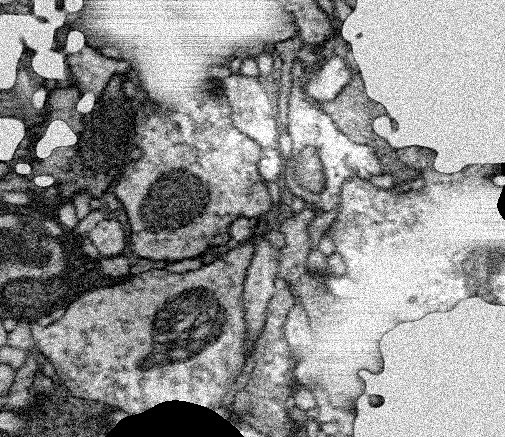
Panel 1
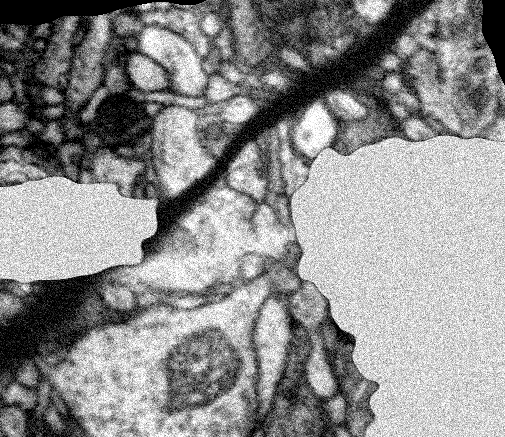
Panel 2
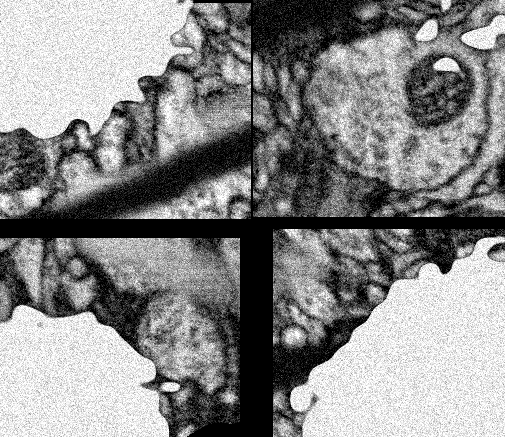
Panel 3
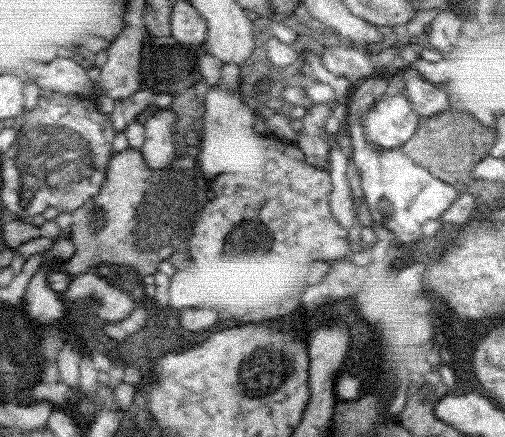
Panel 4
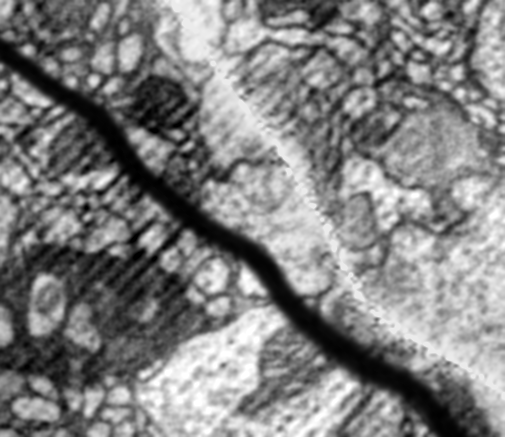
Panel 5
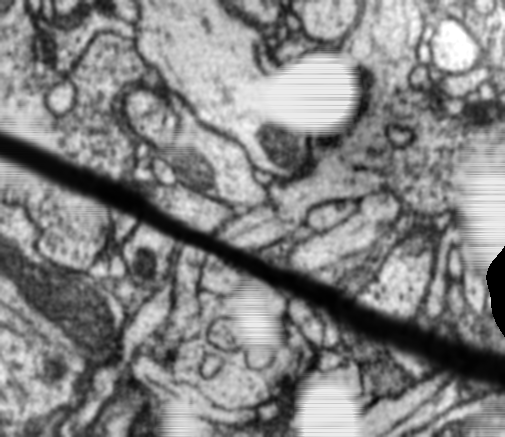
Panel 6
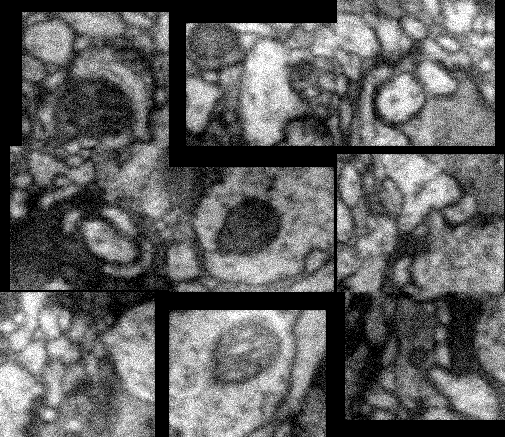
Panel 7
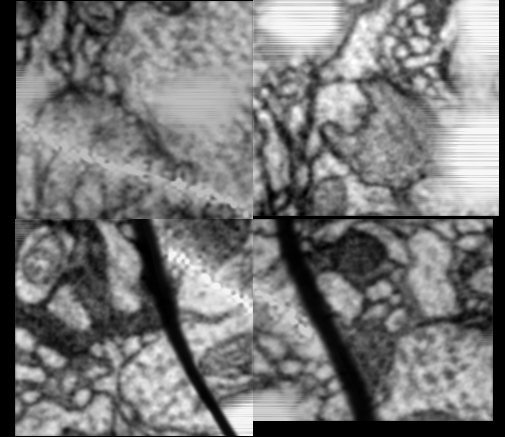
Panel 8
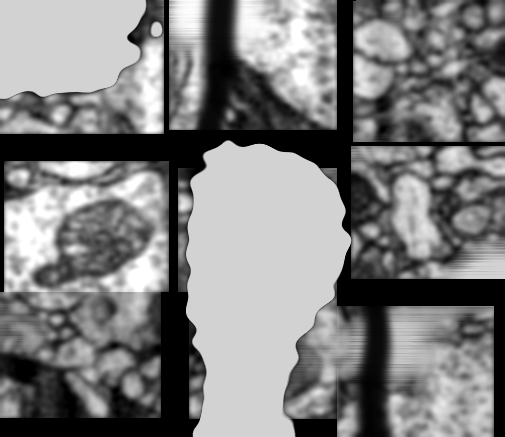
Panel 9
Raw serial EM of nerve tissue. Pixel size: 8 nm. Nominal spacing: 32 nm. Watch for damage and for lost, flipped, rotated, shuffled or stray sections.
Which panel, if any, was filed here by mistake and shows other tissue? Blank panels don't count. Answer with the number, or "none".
6

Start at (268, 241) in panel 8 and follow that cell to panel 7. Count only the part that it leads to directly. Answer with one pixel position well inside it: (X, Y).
(52, 42)

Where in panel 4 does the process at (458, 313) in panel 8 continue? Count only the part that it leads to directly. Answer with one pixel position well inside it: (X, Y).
(228, 129)

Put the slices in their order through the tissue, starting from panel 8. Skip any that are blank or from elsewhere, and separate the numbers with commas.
8, 9, 5, 1, 2, 7, 3, 4

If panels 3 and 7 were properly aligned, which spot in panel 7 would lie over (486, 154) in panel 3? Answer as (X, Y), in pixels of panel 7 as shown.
(282, 412)

